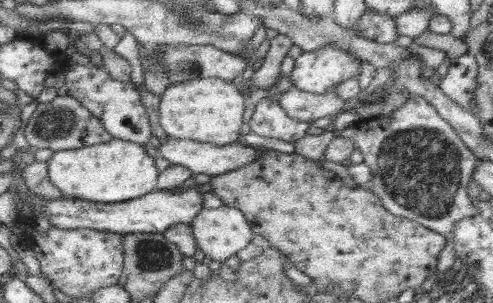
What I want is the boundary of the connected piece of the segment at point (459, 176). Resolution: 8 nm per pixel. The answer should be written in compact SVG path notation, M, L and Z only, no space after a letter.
M409 93L407 101L397 107L393 114L384 119L373 119L369 122L357 121L343 131L333 131L335 137L343 137L353 141L354 149L363 156L363 164L369 168L369 189L391 215L415 223L438 233L445 238L445 248L439 253L437 266L437 284L443 283L444 272L451 272L453 258L453 226L459 219L471 216L475 209L466 195L466 188L472 181L475 158L469 149L457 138L453 129L435 112L435 108L427 103L421 95Z

